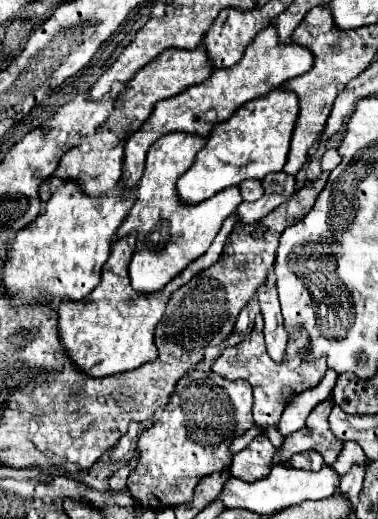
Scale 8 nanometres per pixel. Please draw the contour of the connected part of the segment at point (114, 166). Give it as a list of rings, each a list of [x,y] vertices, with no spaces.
[[[202,44],[196,50],[164,50],[158,58],[154,58],[150,64],[146,64],[134,78],[130,78],[124,86],[124,90],[114,100],[114,110],[110,112],[108,120],[98,128],[98,132],[90,138],[86,138],[84,146],[70,148],[56,168],[54,176],[62,182],[74,182],[78,184],[88,196],[106,194],[108,190],[116,188],[122,176],[122,156],[124,156],[124,142],[130,134],[134,134],[150,116],[154,104],[164,98],[172,98],[186,90],[188,86],[204,82],[212,74],[212,66],[206,58],[206,52]]]

